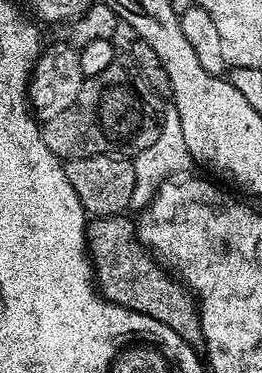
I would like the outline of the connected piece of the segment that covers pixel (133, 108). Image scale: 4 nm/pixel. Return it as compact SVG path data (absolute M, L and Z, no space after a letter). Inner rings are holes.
M115 60L100 76L85 79L76 100L52 120L41 123L42 139L59 160L85 158L87 154L117 154L133 156L140 153L158 135L159 119L146 107L134 87L131 71Z

